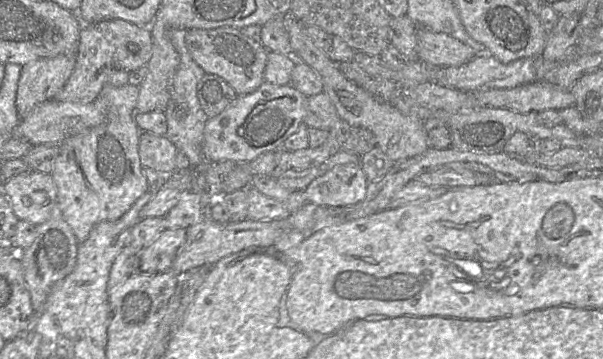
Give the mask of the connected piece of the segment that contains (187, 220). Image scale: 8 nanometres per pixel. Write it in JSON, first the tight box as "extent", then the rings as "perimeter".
{"extent":[163,191,204,229],"perimeter":[[[189,191],[183,192],[179,202],[163,218],[166,229],[187,229],[197,224],[204,217],[201,198]]]}

